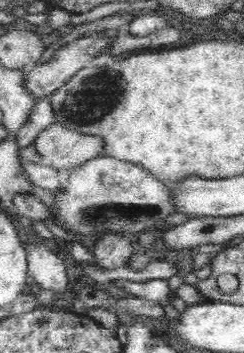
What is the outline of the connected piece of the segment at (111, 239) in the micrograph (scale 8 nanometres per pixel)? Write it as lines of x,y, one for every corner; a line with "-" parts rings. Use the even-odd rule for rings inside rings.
111,233
97,239
92,253
100,267
113,269
127,265
131,250
129,238
123,233

